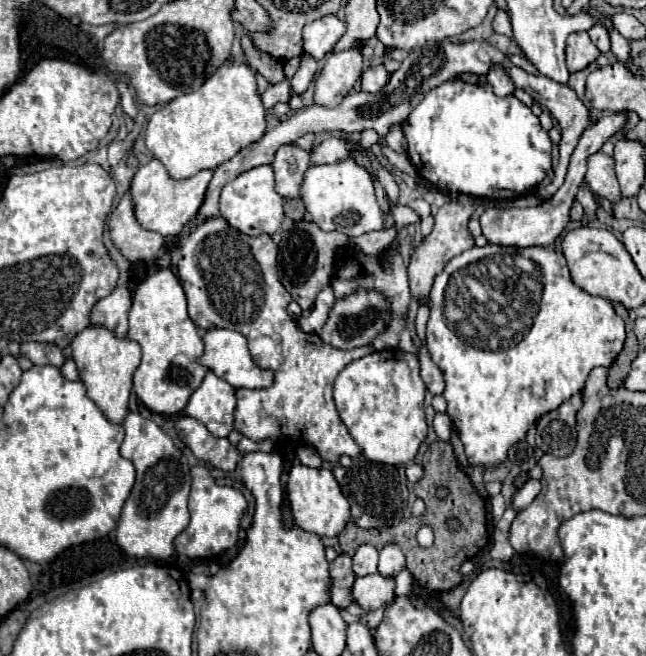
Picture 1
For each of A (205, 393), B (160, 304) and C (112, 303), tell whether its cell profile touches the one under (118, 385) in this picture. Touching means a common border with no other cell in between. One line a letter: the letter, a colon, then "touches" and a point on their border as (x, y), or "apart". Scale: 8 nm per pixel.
A: apart
B: touches (140, 360)
C: touches (109, 329)

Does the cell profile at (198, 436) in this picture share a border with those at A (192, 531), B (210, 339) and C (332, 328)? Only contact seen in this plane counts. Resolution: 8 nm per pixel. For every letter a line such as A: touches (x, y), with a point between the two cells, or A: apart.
A: touches (205, 464)
B: apart
C: apart

